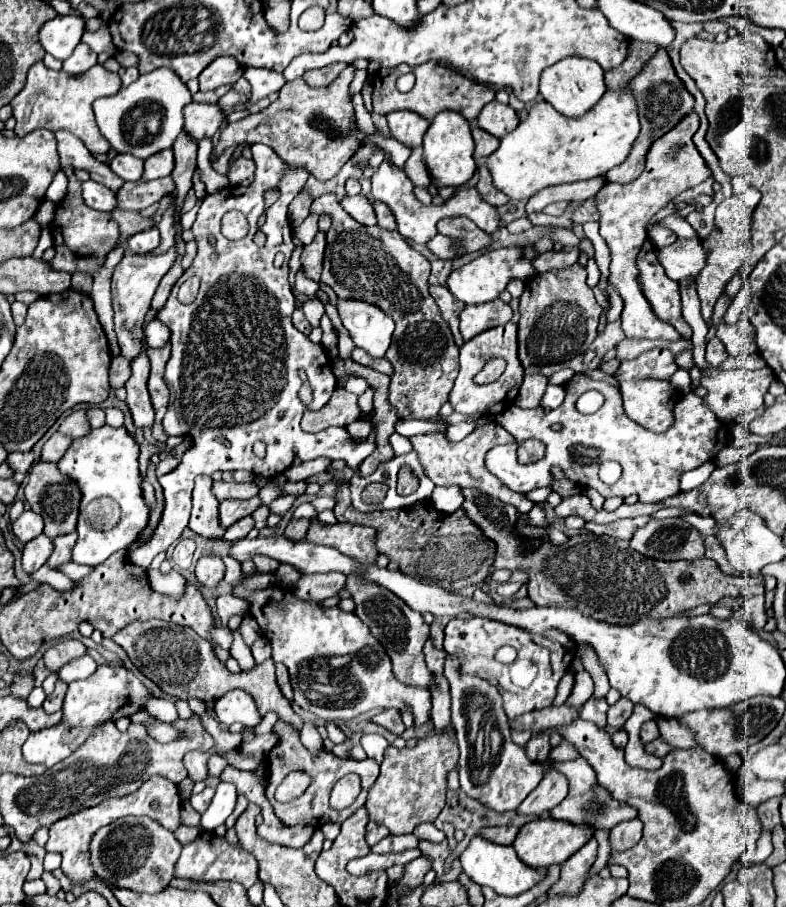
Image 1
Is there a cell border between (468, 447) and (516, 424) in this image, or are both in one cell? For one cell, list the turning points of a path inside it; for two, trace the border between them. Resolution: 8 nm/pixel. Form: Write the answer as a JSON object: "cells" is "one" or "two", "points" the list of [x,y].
{"cells":"two","points":[[496,421],[501,426],[504,426],[508,433],[512,434],[515,442],[491,448],[487,452],[484,461],[485,466],[507,488],[527,495]]}

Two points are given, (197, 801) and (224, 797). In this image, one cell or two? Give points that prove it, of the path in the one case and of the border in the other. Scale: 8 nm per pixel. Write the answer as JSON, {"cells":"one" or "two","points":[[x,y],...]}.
{"cells":"two","points":[[202,815],[204,814],[204,811],[207,811],[207,808],[209,807],[209,804],[211,803],[213,796],[215,795],[215,788]]}

